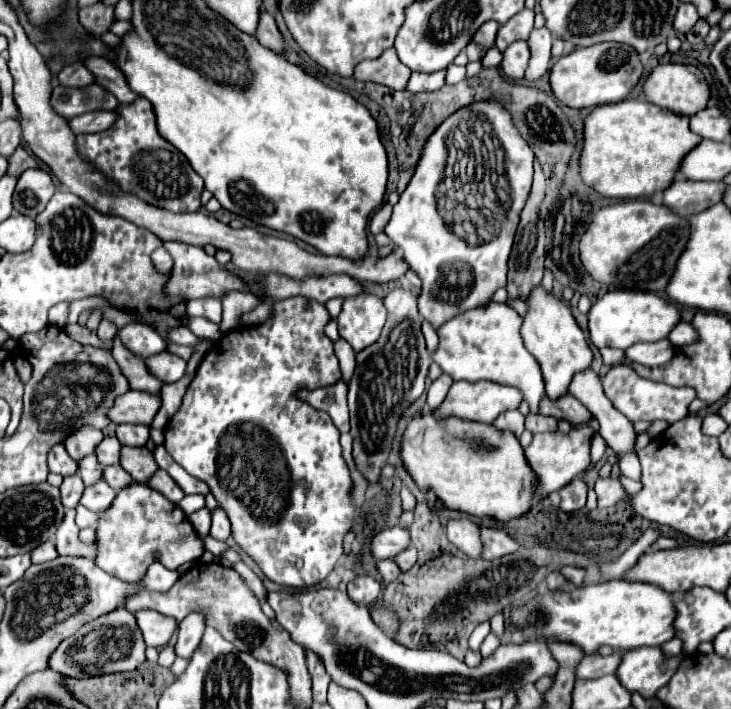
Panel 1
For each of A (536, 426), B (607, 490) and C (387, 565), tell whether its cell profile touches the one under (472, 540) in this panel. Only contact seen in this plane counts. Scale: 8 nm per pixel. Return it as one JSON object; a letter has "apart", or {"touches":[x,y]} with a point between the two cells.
{"A":"apart","B":"apart","C":"apart"}

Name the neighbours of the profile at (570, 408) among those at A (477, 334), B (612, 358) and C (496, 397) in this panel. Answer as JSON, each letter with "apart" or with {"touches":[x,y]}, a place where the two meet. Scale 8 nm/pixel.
{"A":{"touches":[539,402]},"B":"apart","C":"apart"}

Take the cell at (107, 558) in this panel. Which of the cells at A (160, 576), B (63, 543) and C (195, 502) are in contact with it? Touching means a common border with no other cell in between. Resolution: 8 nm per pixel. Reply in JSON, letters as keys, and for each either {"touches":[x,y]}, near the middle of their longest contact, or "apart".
{"A":{"touches":[163,564]},"B":{"touches":[96,550]},"C":{"touches":[181,510]}}

